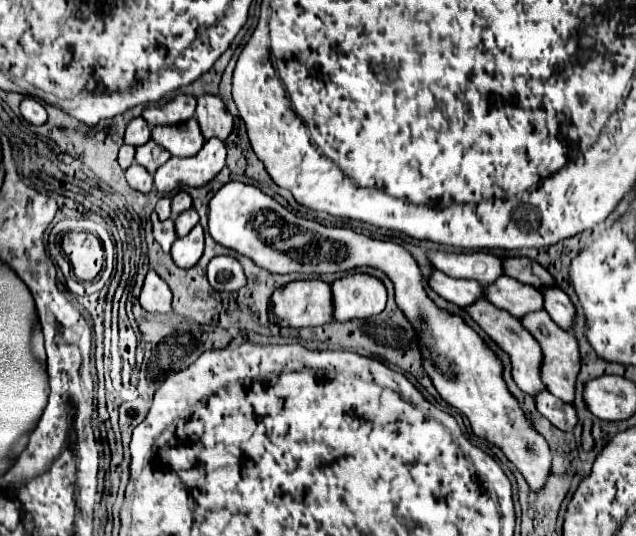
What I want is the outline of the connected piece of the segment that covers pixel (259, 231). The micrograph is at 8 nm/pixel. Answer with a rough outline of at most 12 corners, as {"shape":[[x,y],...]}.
{"shape":[[227,182],[209,234],[271,274],[383,270],[423,368],[539,488],[547,442],[501,364],[425,294],[393,240],[327,228]]}

